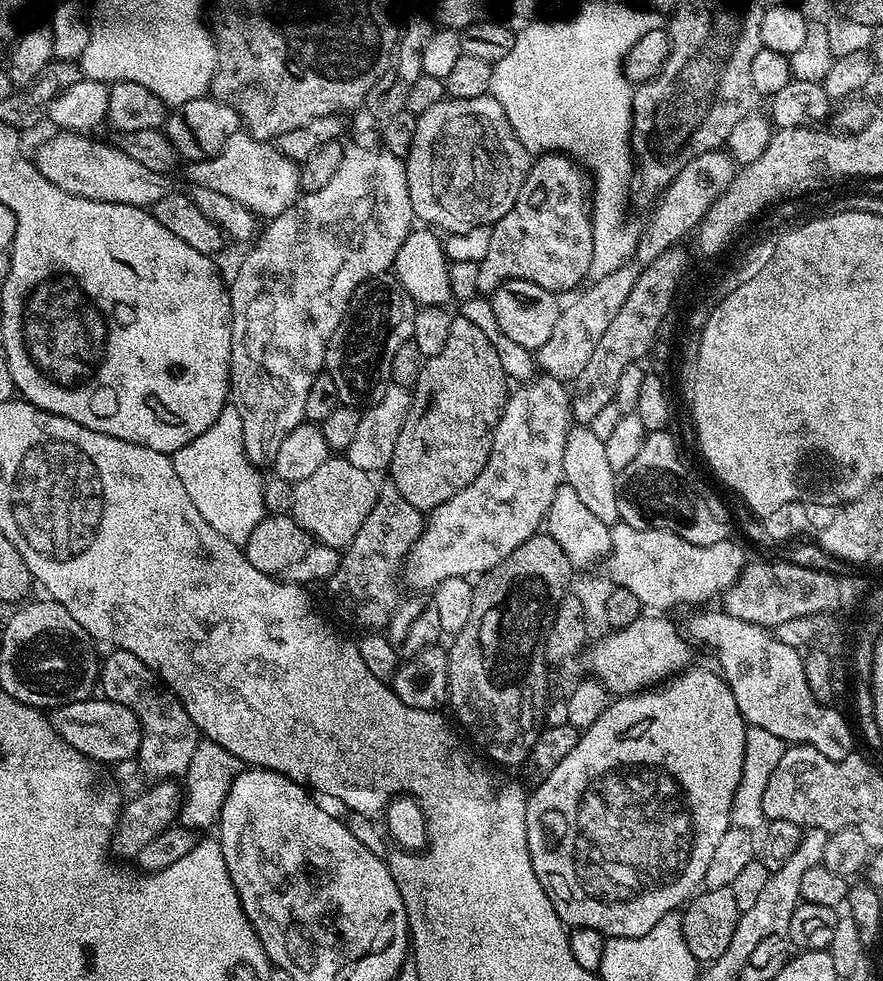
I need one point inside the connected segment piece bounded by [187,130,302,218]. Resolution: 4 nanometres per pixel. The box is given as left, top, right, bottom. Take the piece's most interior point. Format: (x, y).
(252, 172)

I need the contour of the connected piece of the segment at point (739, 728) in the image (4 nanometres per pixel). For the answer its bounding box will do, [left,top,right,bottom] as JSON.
[526,668,749,938]

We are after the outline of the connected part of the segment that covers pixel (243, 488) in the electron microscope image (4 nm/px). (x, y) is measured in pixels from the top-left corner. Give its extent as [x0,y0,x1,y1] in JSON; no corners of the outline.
[171,406,266,546]

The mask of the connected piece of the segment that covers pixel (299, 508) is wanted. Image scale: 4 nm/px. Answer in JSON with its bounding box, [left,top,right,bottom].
[290,458,378,550]

